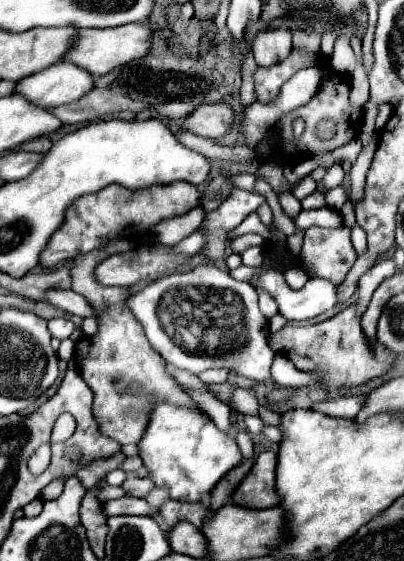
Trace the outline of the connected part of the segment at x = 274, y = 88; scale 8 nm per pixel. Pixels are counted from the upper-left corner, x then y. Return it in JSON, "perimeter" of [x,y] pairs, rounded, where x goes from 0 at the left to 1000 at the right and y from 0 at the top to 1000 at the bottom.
{"perimeter":[[[725,89],[720,100],[686,114],[686,118],[666,118],[666,121],[636,121],[631,128],[631,164],[636,164],[636,178],[646,182],[666,182],[686,171],[691,157],[700,146],[715,143],[715,135],[725,135],[735,125],[755,121],[755,118],[785,118],[785,100],[765,103],[750,93]]]}

